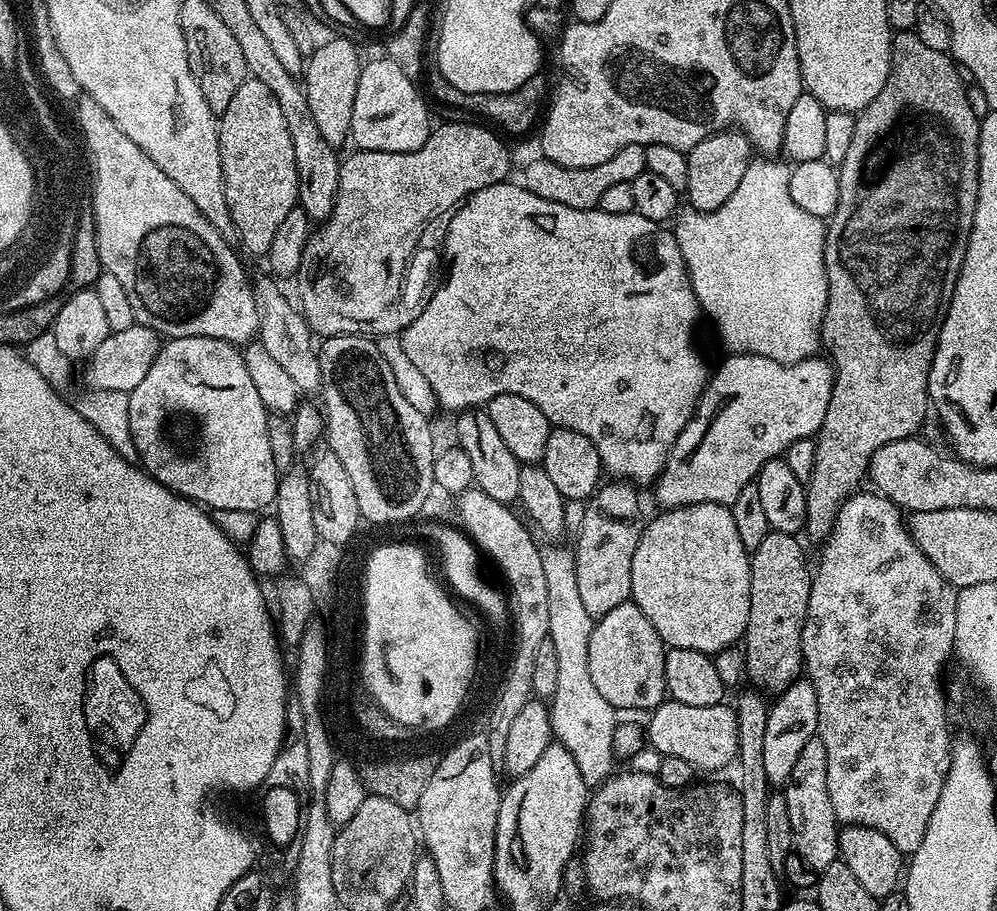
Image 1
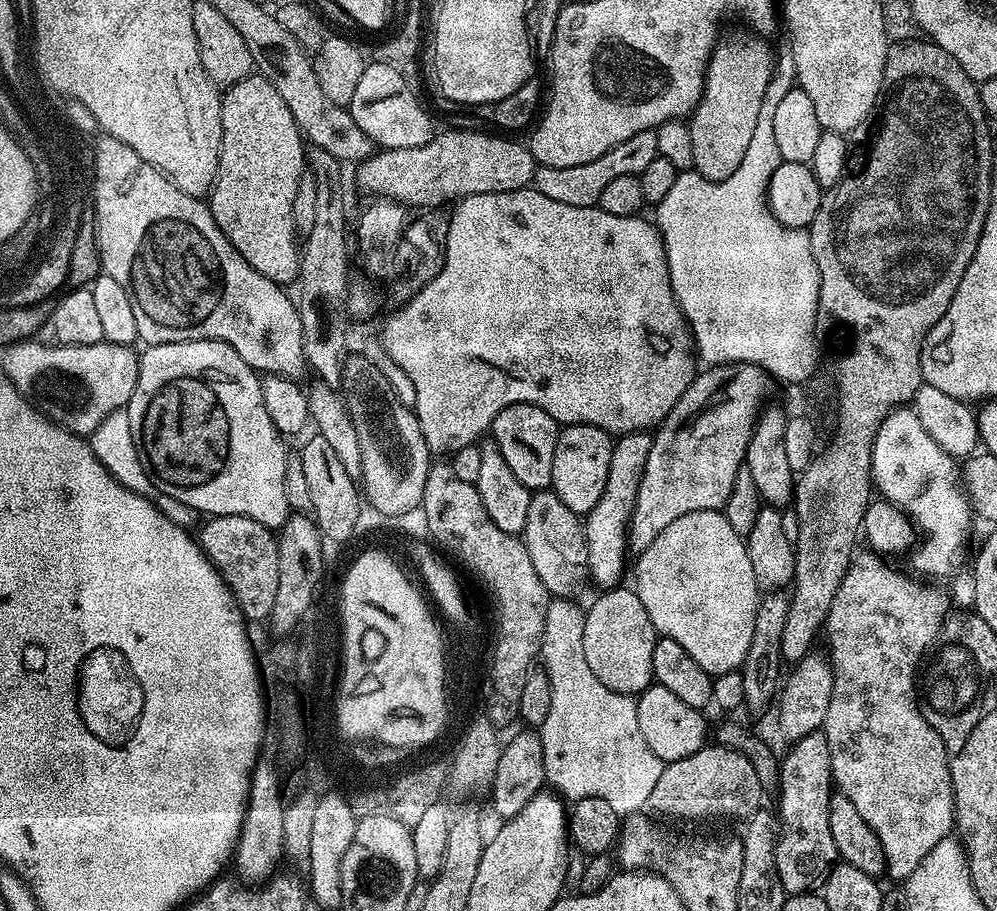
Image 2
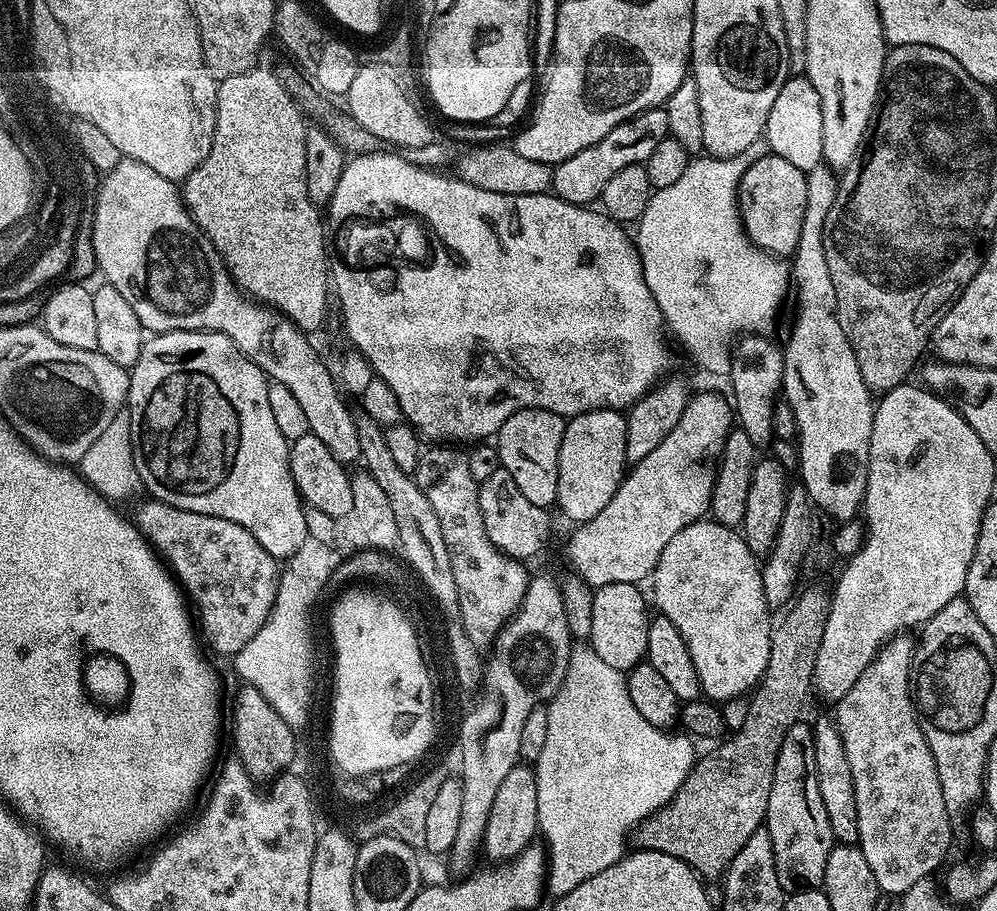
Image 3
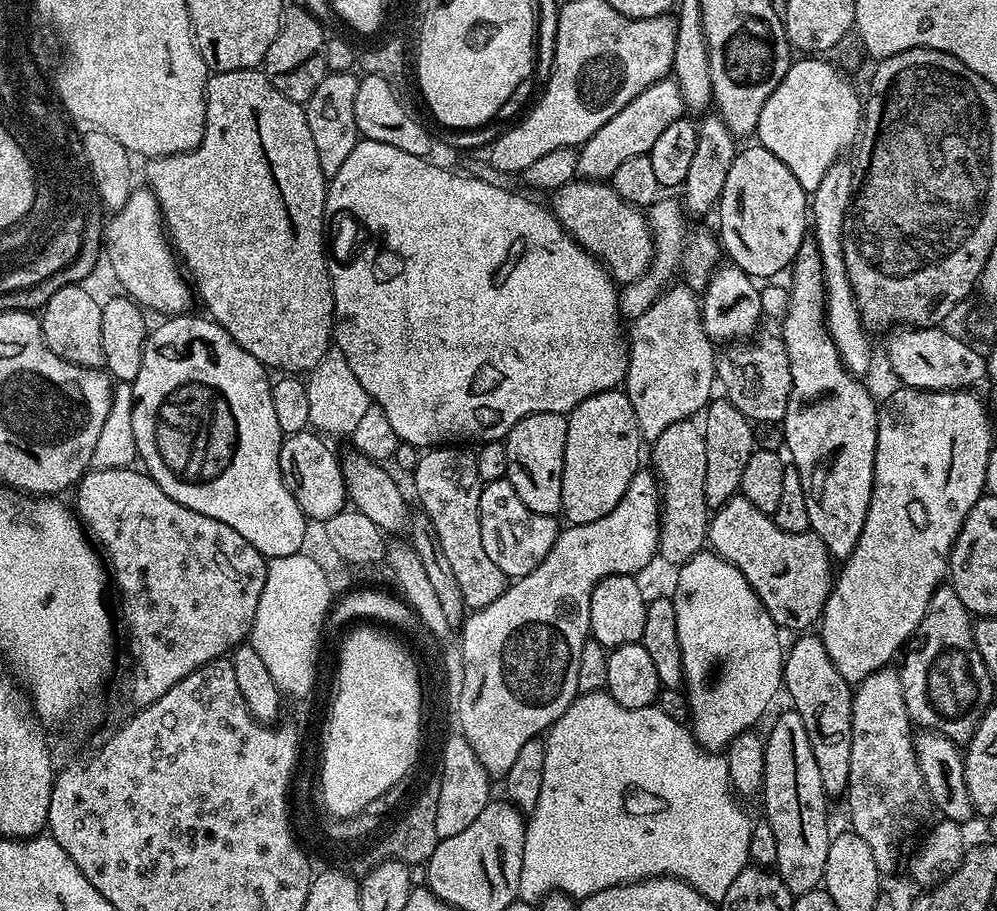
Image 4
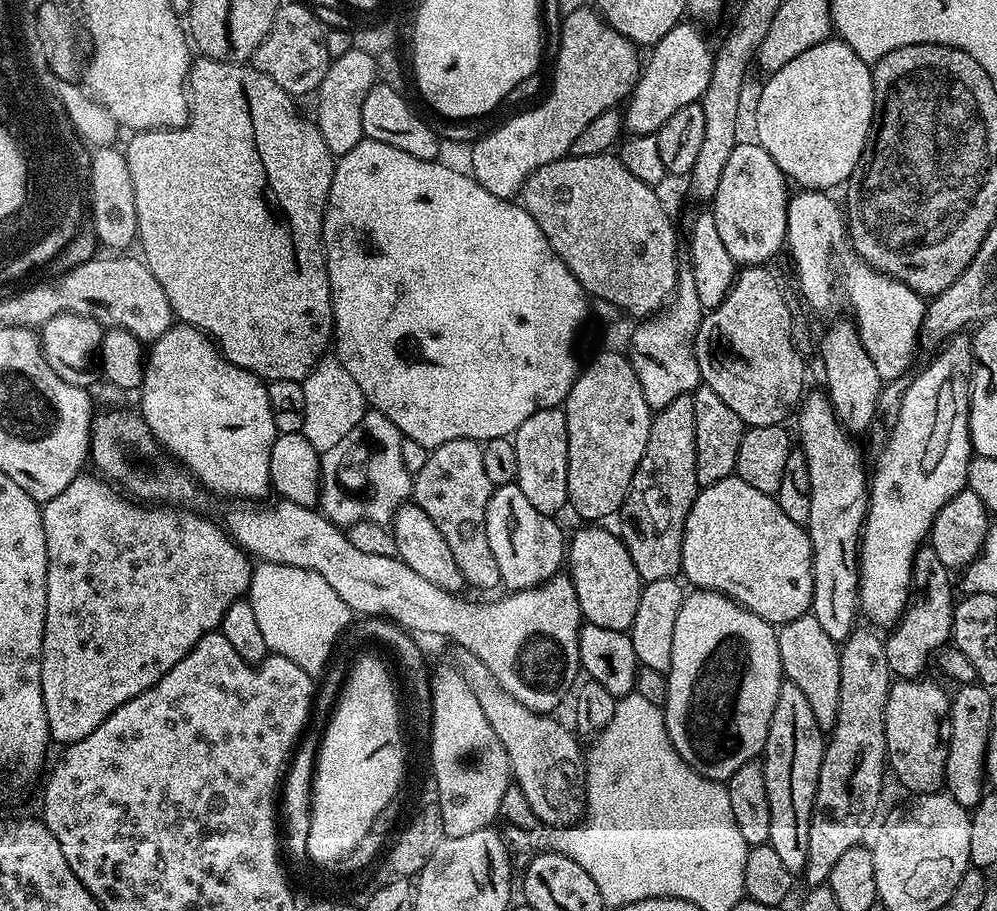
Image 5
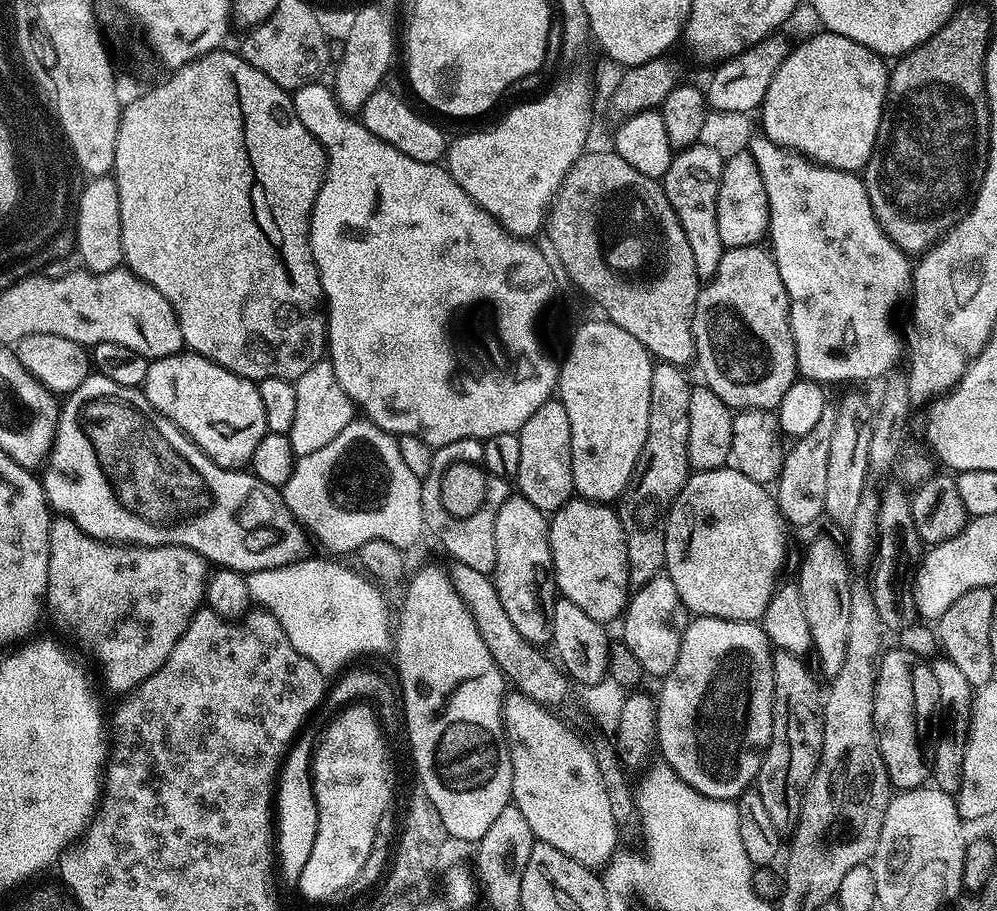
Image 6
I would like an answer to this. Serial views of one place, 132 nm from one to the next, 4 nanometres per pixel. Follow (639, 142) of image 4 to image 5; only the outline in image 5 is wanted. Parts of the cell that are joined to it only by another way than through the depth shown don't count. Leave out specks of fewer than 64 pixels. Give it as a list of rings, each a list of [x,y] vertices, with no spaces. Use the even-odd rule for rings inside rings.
[[[692,22],[678,23],[662,34],[657,44],[651,45],[649,52],[652,53],[643,61],[640,76],[622,112],[625,129],[631,135],[655,134],[682,106],[690,106],[703,98],[706,86],[710,86],[714,48],[695,27],[699,28]]]

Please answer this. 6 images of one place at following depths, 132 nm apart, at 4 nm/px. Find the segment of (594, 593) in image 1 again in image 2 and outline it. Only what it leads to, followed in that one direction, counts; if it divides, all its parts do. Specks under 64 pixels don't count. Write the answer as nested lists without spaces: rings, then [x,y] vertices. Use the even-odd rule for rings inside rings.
[[[647,431],[630,432],[627,436],[615,437],[612,453],[610,454],[610,470],[606,473],[606,490],[602,490],[602,498],[598,498],[598,502],[594,502],[594,506],[586,514],[584,520],[584,537],[586,538],[586,550],[588,551],[588,575],[593,585],[597,584],[597,589],[607,590],[609,588],[617,587],[621,583],[620,580],[624,576],[624,555],[629,555],[630,549],[628,546],[628,523],[634,514],[634,502],[638,498],[638,486],[642,482],[642,474],[646,470],[646,458],[650,454],[650,446],[652,445],[652,436]]]

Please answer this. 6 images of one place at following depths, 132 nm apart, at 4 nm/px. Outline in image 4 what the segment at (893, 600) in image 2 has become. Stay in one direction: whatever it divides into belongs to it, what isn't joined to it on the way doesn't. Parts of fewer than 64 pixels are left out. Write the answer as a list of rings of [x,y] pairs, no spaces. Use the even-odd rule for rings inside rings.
[[[885,666],[878,672],[872,672],[866,679],[861,680],[855,685],[852,693],[852,741],[850,742],[850,778],[848,779],[848,791],[846,793],[846,801],[848,800],[848,816],[852,819],[850,824],[851,831],[858,834],[858,838],[863,838],[866,846],[870,846],[870,854],[874,854],[874,862],[878,862],[878,870],[882,874],[888,874],[896,868],[896,863],[900,860],[900,847],[904,844],[904,839],[927,818],[930,813],[930,801],[928,791],[926,790],[926,782],[922,782],[922,770],[918,770],[918,758],[916,751],[912,745],[914,739],[914,725],[911,718],[908,717],[906,710],[906,702],[902,694],[902,686],[900,685],[900,673],[891,667]]]

